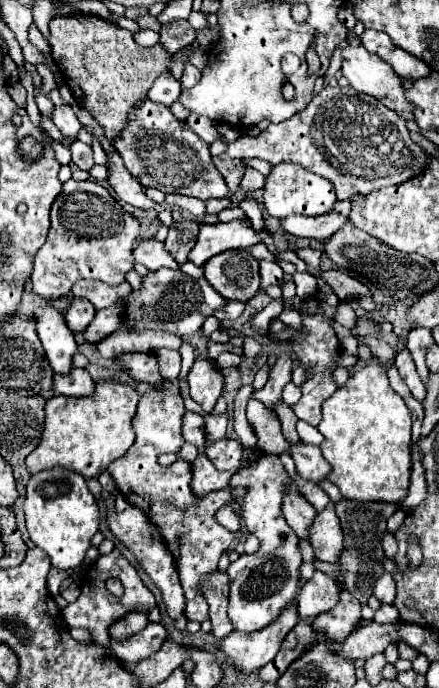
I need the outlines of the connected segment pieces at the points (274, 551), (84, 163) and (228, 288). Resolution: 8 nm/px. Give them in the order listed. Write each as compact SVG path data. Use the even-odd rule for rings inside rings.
M259 454L257 464L239 470L229 482L231 488L247 488L245 500L241 504L241 518L245 520L247 530L261 540L257 554L243 554L227 568L227 574L231 578L229 620L239 632L255 632L271 624L281 614L281 610L293 602L295 590L299 586L299 566L303 562L297 546L299 538L287 526L287 520L281 512L285 482L291 480L279 456L269 454Z
M77 140L71 144L71 152L73 152L73 164L79 166L81 170L91 170L93 168L93 152L91 152L91 146Z
M227 250L203 266L207 282L225 298L249 302L259 290L259 262L249 250Z

